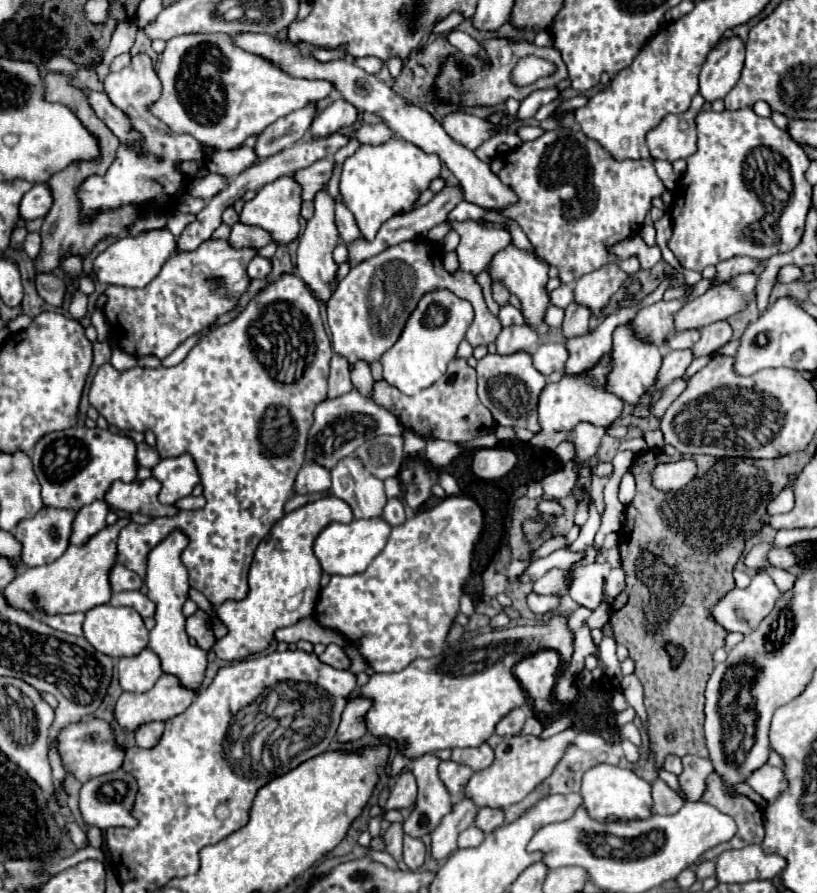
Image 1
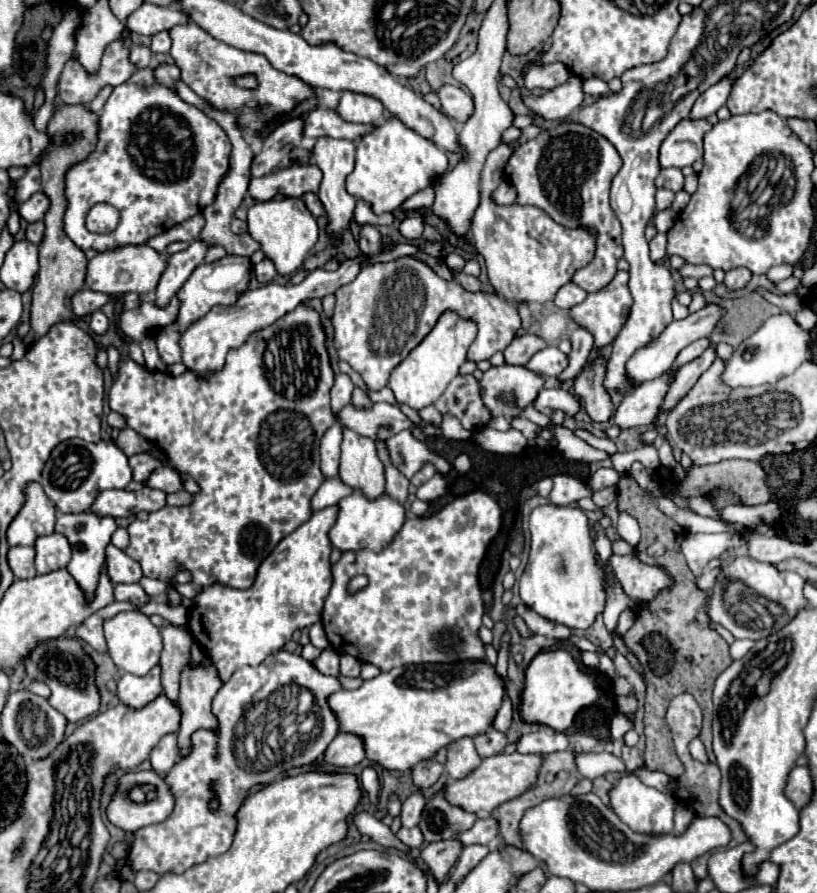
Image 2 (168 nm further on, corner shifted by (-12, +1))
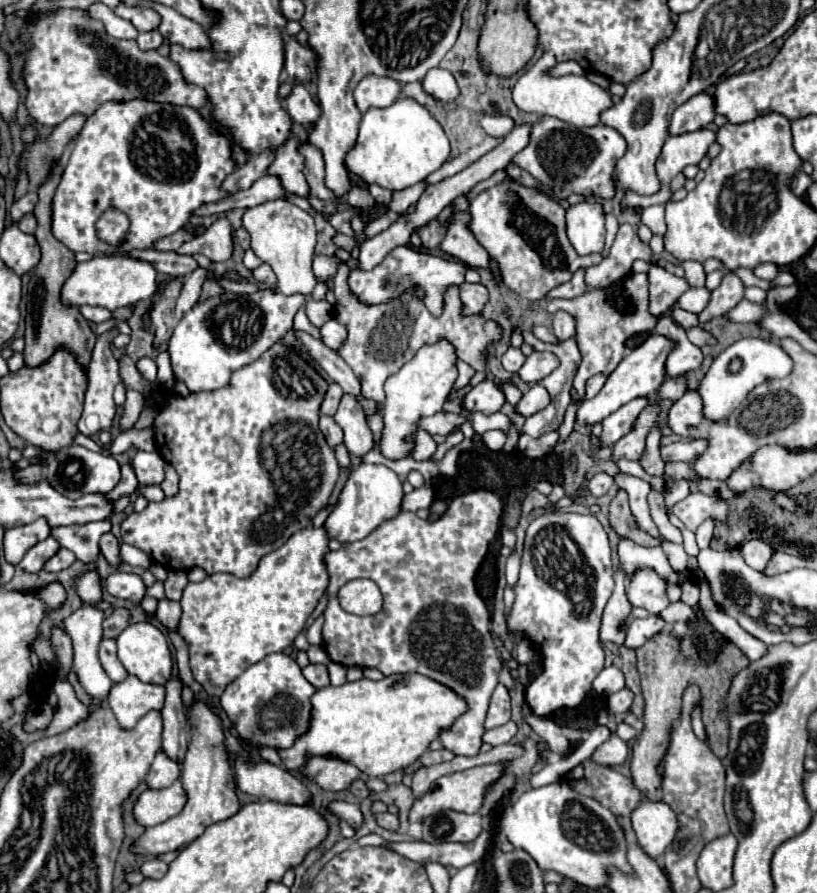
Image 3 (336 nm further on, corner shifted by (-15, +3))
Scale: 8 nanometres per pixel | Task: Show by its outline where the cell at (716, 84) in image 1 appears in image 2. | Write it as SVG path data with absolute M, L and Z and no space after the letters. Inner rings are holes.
M724 78L720 80L720 84L714 84L710 86L692 106L688 118L690 120L700 120L700 118L708 118L710 114L716 114L724 104L726 104L726 98L728 98L728 92L732 90L732 80Z

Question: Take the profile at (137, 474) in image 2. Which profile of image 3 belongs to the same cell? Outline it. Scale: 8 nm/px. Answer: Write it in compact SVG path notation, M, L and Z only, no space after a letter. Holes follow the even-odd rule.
M125 462L121 466L121 480L119 480L119 484L107 496L111 500L117 500L121 494L133 494L133 492L137 492L137 488L139 488L139 480L135 478L133 466L129 462Z

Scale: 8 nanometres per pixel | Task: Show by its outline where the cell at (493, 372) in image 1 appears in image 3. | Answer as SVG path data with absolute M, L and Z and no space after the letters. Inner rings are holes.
M493 378L483 380L475 388L471 388L465 398L465 408L471 412L483 412L483 414L495 414L501 410L501 406L507 402L503 390Z

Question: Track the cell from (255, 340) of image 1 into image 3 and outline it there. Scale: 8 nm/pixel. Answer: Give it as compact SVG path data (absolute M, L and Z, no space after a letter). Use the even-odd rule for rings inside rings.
M275 342L255 362L235 370L223 390L179 396L157 388L155 402L159 408L153 422L153 436L159 446L157 452L181 476L179 494L163 502L149 502L143 512L129 514L121 526L123 542L143 550L151 562L167 570L191 570L197 566L207 574L227 572L237 578L251 576L265 554L277 550L297 530L311 524L335 488L339 464L319 430L319 406L327 386L315 366L295 348Z

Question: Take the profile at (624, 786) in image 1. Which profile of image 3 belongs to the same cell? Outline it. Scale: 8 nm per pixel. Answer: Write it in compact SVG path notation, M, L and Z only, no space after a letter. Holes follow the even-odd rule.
M643 798L631 812L631 828L639 846L651 858L657 858L667 850L667 846L671 846L679 820L675 818L675 810L671 810L663 800L651 802L649 798Z

